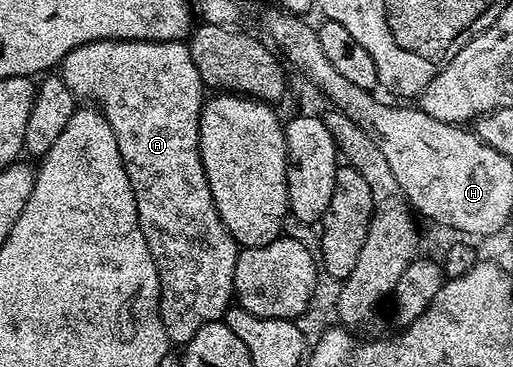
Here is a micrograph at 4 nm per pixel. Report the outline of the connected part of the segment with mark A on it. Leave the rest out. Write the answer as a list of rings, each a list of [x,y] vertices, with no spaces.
[[[95,40],[70,50],[59,62],[58,75],[81,101],[95,102],[106,122],[110,122],[110,130],[114,130],[118,154],[122,154],[122,166],[134,190],[138,222],[160,275],[162,326],[166,326],[173,345],[186,345],[202,326],[223,321],[224,313],[233,303],[231,280],[238,251],[236,239],[214,206],[202,170],[200,115],[206,87],[188,45],[179,40]]]

